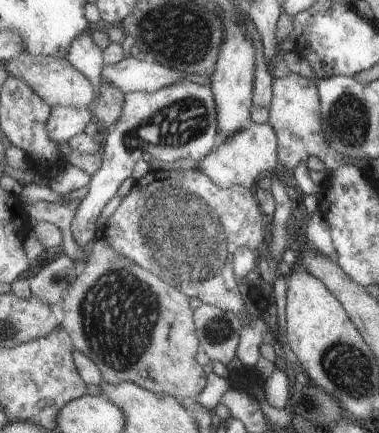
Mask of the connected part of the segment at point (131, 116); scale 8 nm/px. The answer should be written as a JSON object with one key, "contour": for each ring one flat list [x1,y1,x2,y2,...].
{"contour":[[179,80,154,92,129,92,124,96,120,120,101,145,103,165,90,177,89,191,80,200,72,221,73,239,83,249,89,241,96,239,97,219,102,209,118,193,124,181,132,179,133,166,141,159,142,152,151,153,157,165,173,163,181,158,199,162,217,149,217,107,210,86]]}

